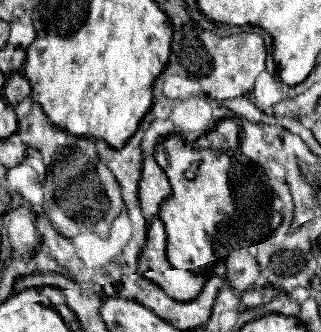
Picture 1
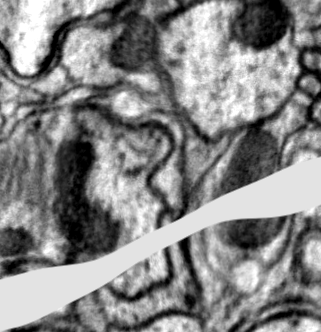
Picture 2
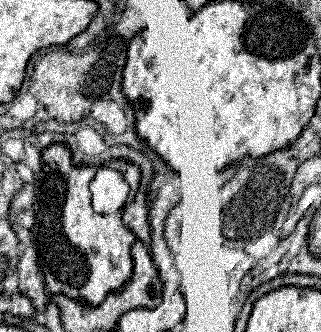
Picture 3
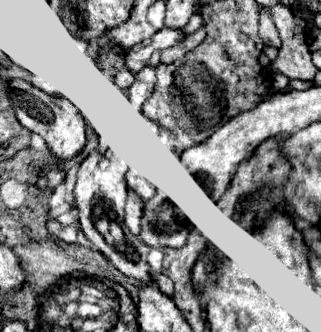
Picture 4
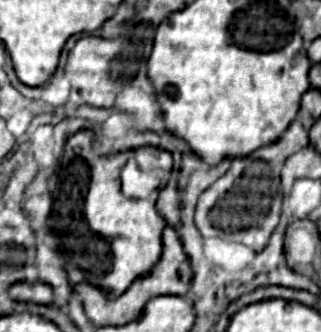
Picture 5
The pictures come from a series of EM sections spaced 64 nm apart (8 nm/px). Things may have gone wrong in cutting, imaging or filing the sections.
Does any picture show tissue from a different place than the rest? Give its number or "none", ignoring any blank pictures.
4

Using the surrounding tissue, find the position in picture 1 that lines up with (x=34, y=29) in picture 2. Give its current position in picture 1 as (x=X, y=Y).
(x=295, y=29)

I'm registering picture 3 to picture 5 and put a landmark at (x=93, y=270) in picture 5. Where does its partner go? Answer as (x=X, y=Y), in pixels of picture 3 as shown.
(x=69, y=283)

